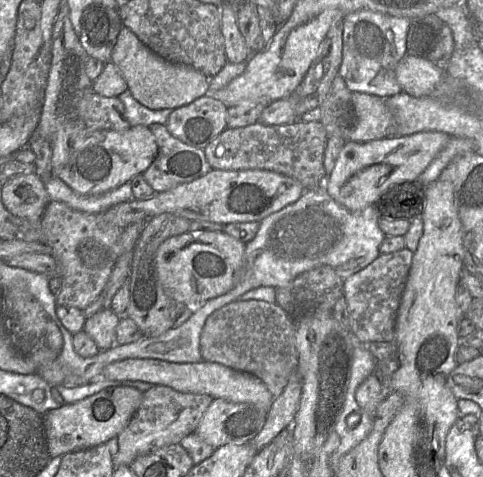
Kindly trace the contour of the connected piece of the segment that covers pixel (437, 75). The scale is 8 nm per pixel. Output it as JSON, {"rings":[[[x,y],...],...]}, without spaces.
{"rings":[[[409,54],[399,61],[395,72],[402,92],[415,97],[429,96],[445,78],[443,65]]]}

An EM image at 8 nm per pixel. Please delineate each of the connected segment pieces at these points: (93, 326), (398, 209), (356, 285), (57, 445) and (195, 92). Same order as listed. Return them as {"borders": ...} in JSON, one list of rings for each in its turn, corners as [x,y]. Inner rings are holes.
{"borders":[[[[103,308],[86,319],[83,330],[95,342],[99,352],[106,351],[116,343],[116,327],[121,316],[111,308]]],[[[419,180],[389,186],[376,202],[380,218],[413,219],[422,214],[425,205],[425,185]]],[[[407,248],[380,254],[364,269],[344,280],[343,296],[350,316],[350,331],[359,343],[394,341],[396,316],[412,258],[413,253]]],[[[128,386],[108,387],[72,404],[47,411],[43,415],[49,453],[52,457],[87,449],[117,437],[141,405],[143,392]]],[[[122,27],[112,49],[111,60],[123,74],[133,97],[152,110],[176,109],[204,96],[209,79],[192,66],[169,62],[145,46],[127,27]]]]}

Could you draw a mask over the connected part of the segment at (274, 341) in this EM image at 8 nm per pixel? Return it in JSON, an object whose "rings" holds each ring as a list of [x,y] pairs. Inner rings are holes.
{"rings":[[[255,299],[232,301],[207,318],[200,336],[200,352],[204,361],[219,363],[258,377],[273,397],[278,398],[297,369],[295,322],[277,303]]]}

